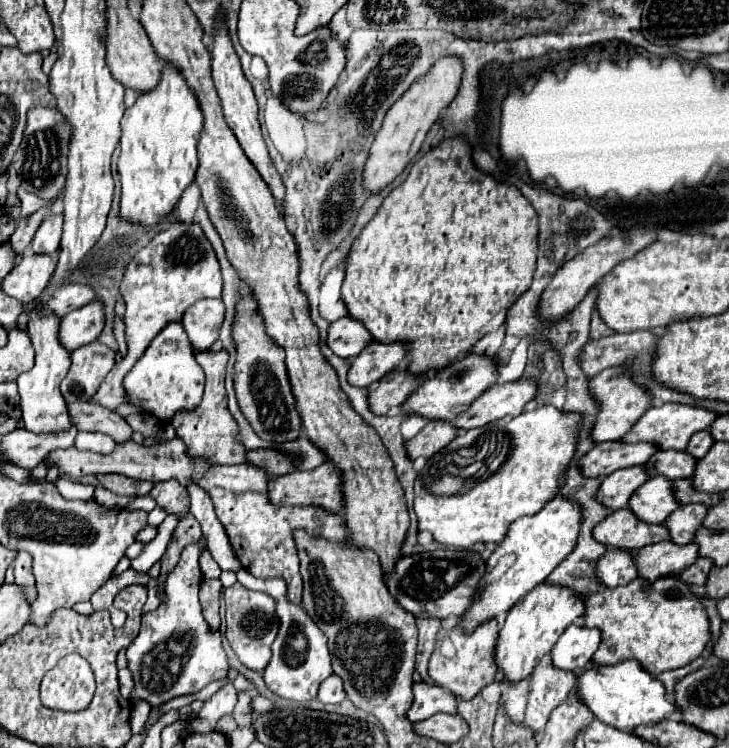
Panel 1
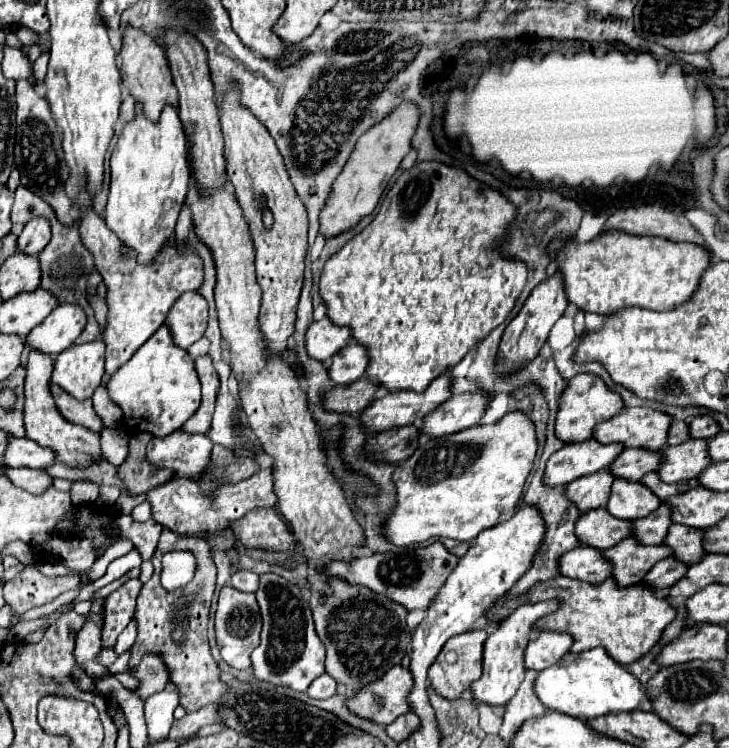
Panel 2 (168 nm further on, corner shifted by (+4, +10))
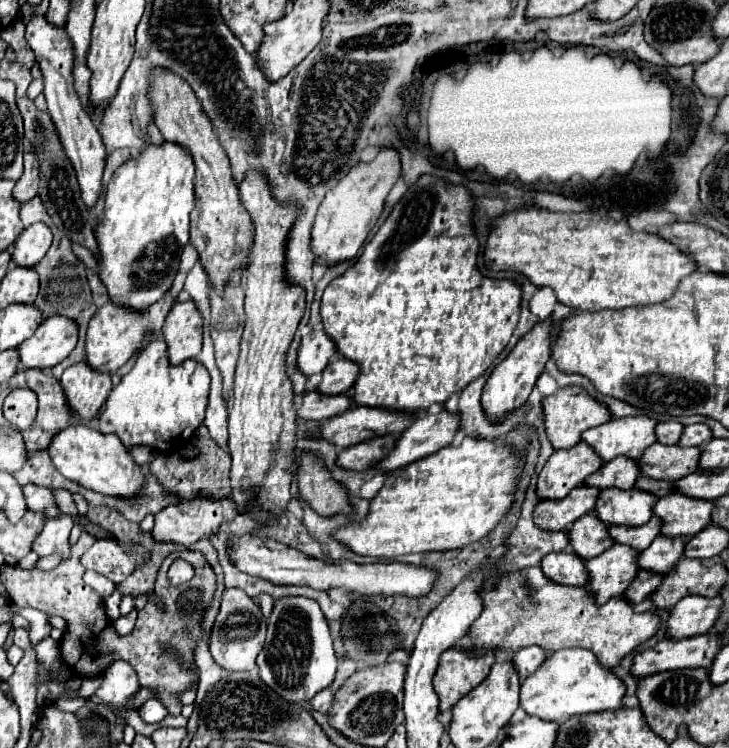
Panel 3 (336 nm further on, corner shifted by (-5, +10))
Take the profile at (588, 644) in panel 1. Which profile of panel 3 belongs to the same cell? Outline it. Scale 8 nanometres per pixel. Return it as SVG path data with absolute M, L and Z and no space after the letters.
M528 646L528 648L518 650L514 654L512 662L514 662L520 678L524 680L526 676L534 674L534 670L538 668L538 664L542 664L542 660L546 660L546 656L548 656L548 652L544 648L540 648L540 646Z

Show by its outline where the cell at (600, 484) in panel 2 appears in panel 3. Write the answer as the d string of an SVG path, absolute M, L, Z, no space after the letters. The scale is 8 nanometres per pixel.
M578 486L562 500L542 500L534 510L534 522L540 528L558 528L574 524L580 516L594 512L594 500L600 488Z

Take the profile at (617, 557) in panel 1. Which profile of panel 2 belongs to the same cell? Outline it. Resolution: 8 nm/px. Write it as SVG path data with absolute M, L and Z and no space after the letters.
M577 546L571 552L565 552L559 558L559 570L567 578L585 582L601 582L611 576L609 564L605 564L601 552L589 546Z

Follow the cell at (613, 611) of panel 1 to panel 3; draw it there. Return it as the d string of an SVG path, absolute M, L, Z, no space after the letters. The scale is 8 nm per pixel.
M540 568L502 574L494 584L484 584L482 600L484 610L470 628L474 652L478 650L478 654L496 646L518 650L540 644L548 652L562 648L588 648L598 656L602 666L614 668L626 654L650 640L660 628L658 614L636 614L624 596L612 598L600 606L588 588L554 584Z

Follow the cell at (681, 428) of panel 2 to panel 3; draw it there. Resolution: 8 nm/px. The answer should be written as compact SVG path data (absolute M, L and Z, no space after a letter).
M660 422L658 428L656 428L656 436L658 436L658 442L660 444L678 444L680 436L682 436L682 430L684 426L680 422Z

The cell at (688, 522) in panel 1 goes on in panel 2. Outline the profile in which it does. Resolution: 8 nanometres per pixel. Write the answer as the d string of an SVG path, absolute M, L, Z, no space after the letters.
M657 508L655 512L651 512L647 518L641 518L641 520L635 520L633 526L631 526L631 536L643 544L643 546L649 546L649 544L663 544L663 538L667 534L671 526L671 520L669 520L669 508Z

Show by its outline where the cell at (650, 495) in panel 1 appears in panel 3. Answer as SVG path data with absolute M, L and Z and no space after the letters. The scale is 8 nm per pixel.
M640 488L600 490L596 502L596 516L606 524L646 524L652 518L658 496L642 492Z

